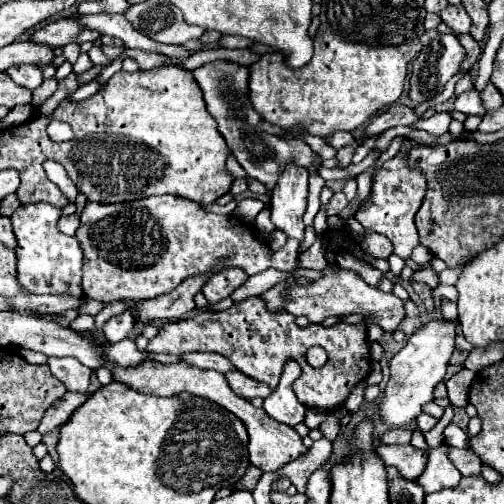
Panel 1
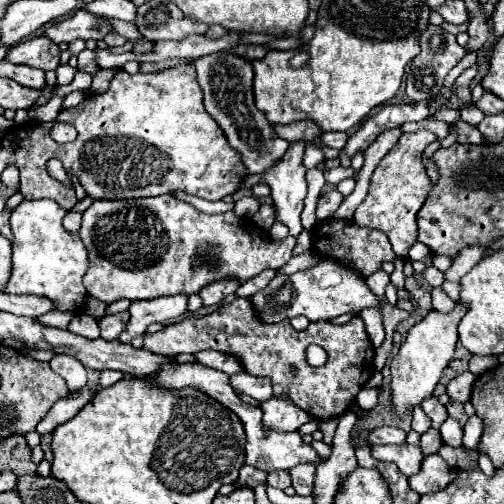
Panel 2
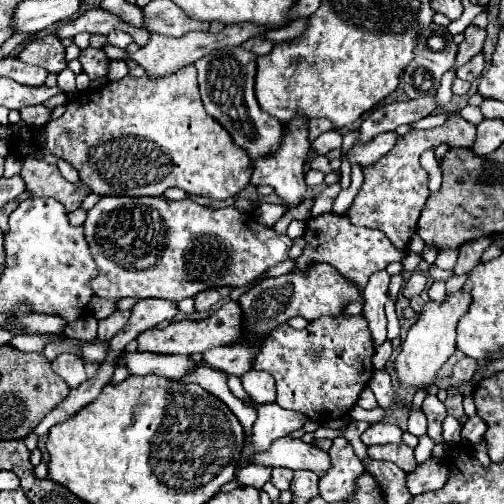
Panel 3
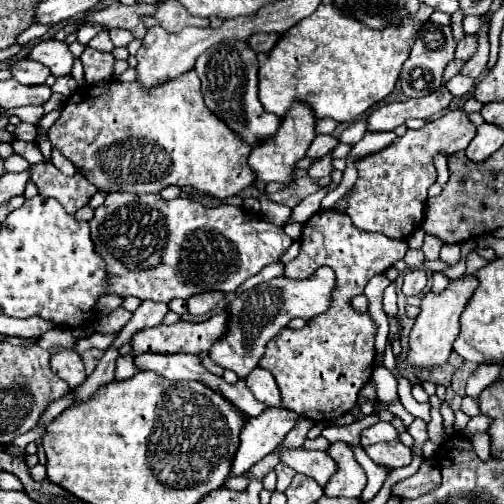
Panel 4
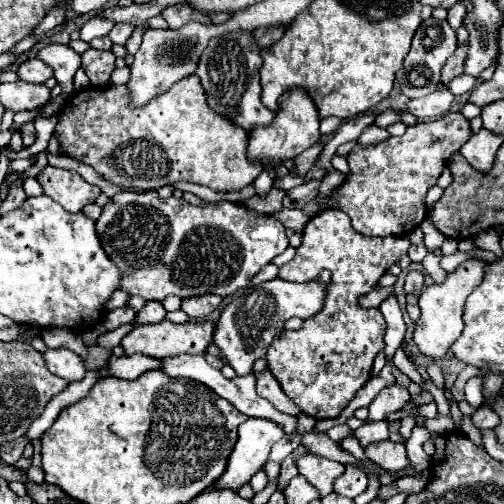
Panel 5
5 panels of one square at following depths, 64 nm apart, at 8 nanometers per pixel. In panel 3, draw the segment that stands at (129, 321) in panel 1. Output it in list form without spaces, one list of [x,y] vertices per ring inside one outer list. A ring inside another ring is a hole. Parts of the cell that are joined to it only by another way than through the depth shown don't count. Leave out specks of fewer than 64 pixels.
[[[116,310],[114,314],[110,314],[108,318],[100,320],[98,322],[98,338],[100,340],[112,340],[114,334],[124,328],[124,324],[128,322],[128,316],[130,312],[122,312],[122,310]]]

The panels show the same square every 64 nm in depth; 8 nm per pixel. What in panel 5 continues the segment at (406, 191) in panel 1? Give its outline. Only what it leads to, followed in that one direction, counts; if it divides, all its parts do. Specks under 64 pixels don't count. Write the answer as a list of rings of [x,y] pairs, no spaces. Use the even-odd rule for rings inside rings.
[[[450,112],[450,114],[444,114],[436,120],[432,120],[432,122],[418,122],[416,126],[408,126],[408,130],[402,136],[388,138],[380,146],[374,146],[374,148],[356,146],[348,154],[348,164],[350,164],[350,172],[352,172],[350,180],[340,188],[338,194],[332,192],[328,198],[322,198],[320,210],[326,208],[326,202],[330,198],[334,198],[332,208],[346,212],[350,216],[356,232],[366,234],[366,236],[408,236],[426,218],[428,210],[426,210],[424,200],[426,200],[428,188],[436,184],[448,158],[454,152],[458,152],[468,142],[470,136],[472,136],[470,122],[460,112]]]

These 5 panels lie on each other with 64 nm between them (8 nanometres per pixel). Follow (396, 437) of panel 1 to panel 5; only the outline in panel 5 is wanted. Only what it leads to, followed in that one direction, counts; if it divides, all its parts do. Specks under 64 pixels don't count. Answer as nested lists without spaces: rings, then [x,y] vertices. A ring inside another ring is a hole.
[[[382,420],[382,422],[366,422],[366,424],[362,424],[360,428],[354,430],[354,436],[360,442],[360,446],[366,448],[368,444],[388,440],[390,438],[390,424],[386,420]]]

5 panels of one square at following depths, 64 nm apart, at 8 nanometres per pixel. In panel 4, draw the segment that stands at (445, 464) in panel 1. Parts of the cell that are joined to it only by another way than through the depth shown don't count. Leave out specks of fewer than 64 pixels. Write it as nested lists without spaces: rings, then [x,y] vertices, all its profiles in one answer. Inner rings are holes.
[[[426,460],[426,462],[422,462],[422,466],[418,468],[418,472],[414,476],[394,484],[392,494],[402,496],[402,498],[418,498],[418,496],[434,490],[436,484],[440,484],[440,482],[442,482],[440,468],[434,466],[430,460]]]

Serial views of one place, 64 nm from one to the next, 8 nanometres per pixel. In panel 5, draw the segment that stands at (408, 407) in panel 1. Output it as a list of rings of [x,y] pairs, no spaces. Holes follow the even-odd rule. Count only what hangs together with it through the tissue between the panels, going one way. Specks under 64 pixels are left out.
[[[466,260],[462,262],[454,272],[448,274],[444,284],[430,284],[422,290],[418,306],[422,310],[420,318],[416,320],[414,330],[414,342],[418,346],[418,352],[432,360],[440,360],[450,350],[452,342],[460,336],[464,324],[462,324],[462,310],[464,302],[470,296],[470,292],[482,282],[484,278],[484,262],[482,260]]]

